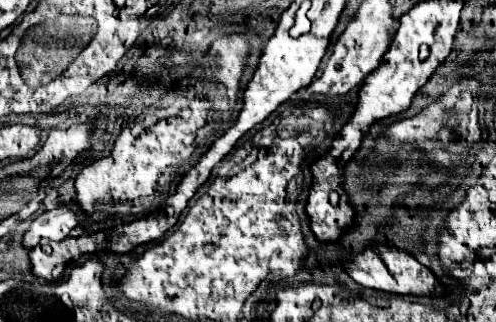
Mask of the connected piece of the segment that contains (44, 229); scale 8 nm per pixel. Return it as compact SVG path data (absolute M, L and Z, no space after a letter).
M57 207L53 211L41 213L33 219L31 229L23 237L23 247L31 249L43 241L61 241L65 237L81 237L85 233L83 223L77 219L77 213L67 207Z

